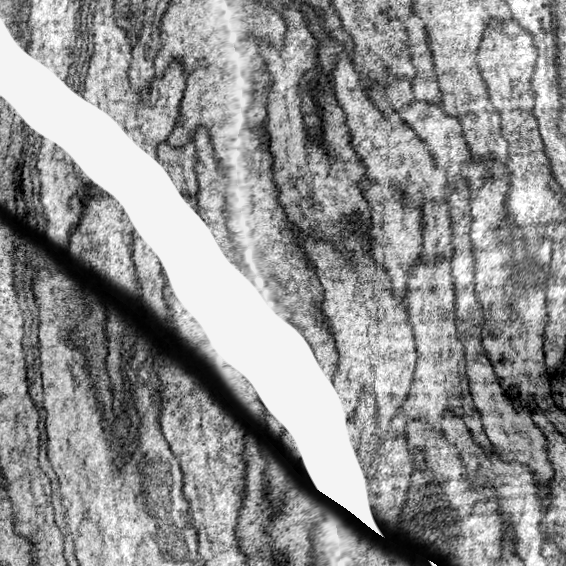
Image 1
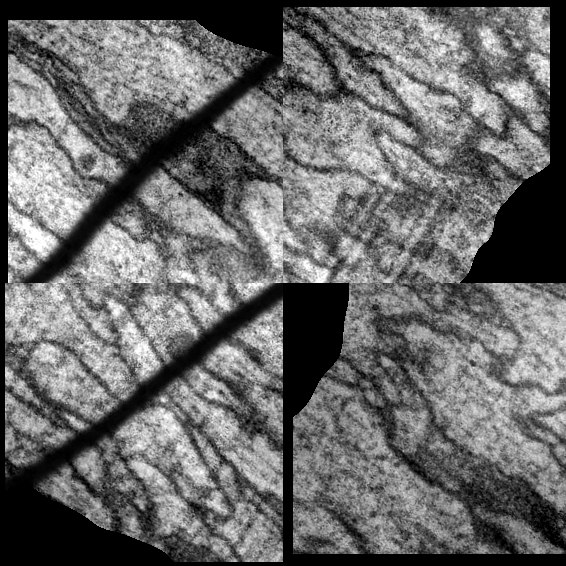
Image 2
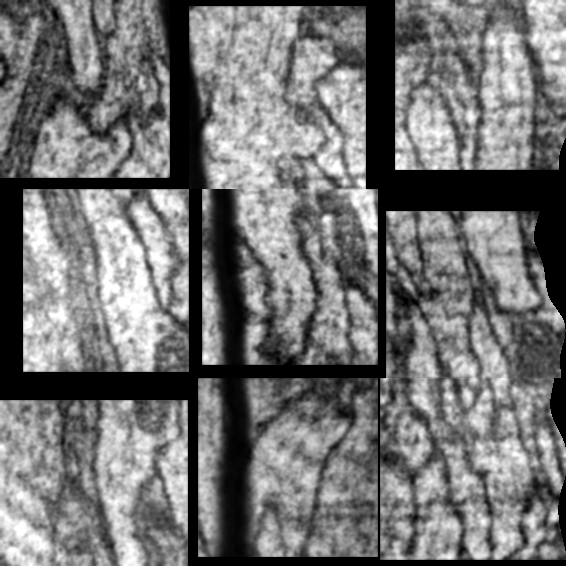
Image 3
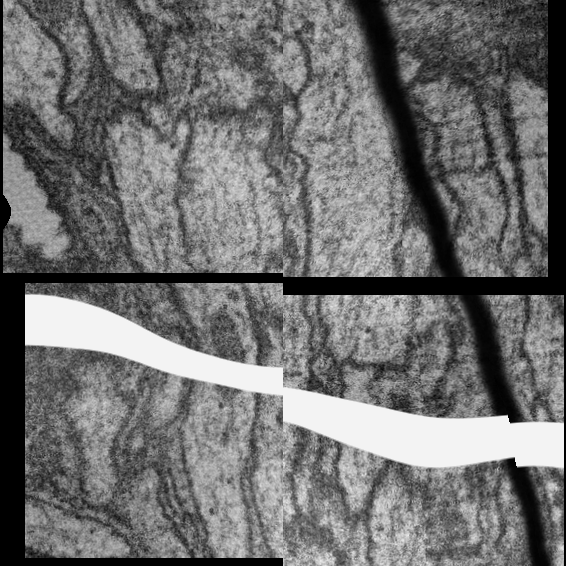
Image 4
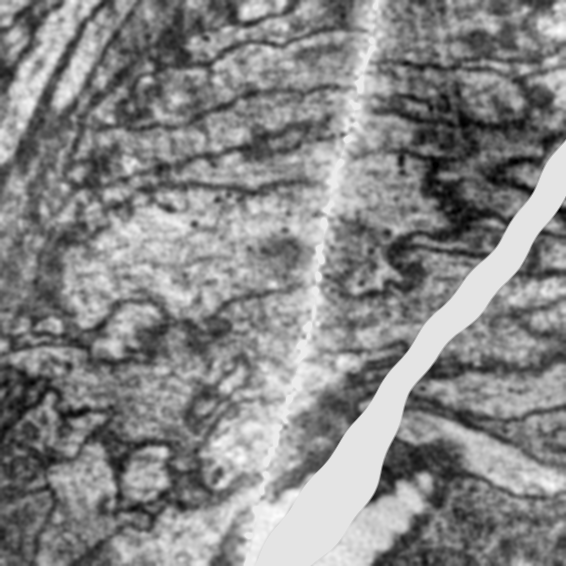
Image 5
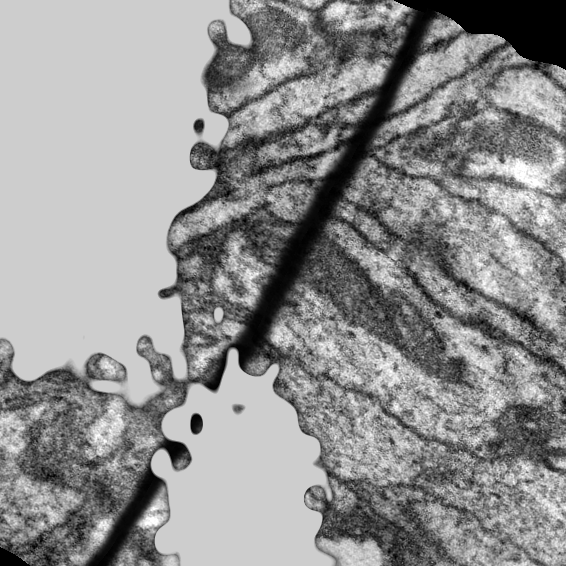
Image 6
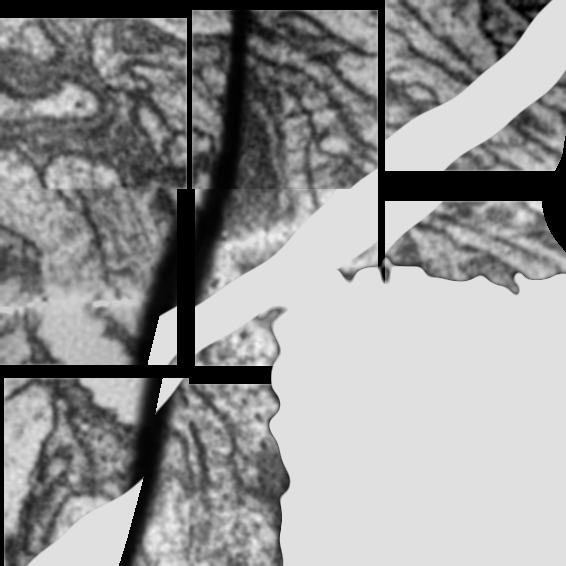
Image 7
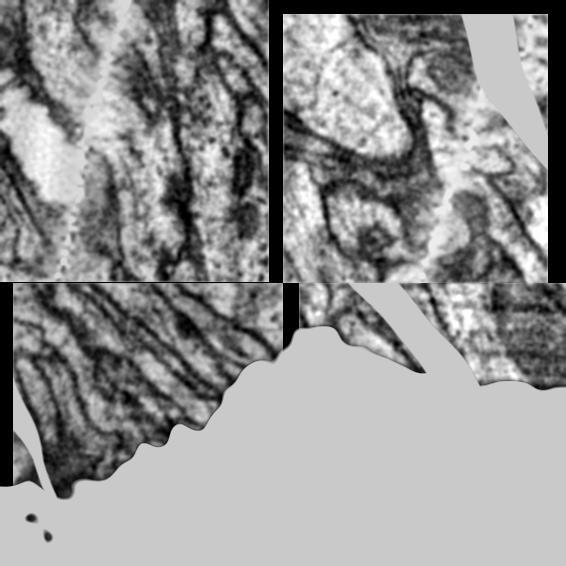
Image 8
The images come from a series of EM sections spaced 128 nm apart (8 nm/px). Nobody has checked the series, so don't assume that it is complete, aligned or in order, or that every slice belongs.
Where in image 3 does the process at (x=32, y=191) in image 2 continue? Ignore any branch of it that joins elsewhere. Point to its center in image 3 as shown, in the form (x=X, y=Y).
(x=162, y=258)

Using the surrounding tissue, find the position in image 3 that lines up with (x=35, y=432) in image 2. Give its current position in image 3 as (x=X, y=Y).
(x=501, y=97)

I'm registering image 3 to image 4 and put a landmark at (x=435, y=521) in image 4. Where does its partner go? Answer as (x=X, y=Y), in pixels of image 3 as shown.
(x=309, y=515)

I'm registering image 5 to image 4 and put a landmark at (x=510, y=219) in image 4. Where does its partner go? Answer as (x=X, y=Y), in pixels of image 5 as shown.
(x=251, y=38)

